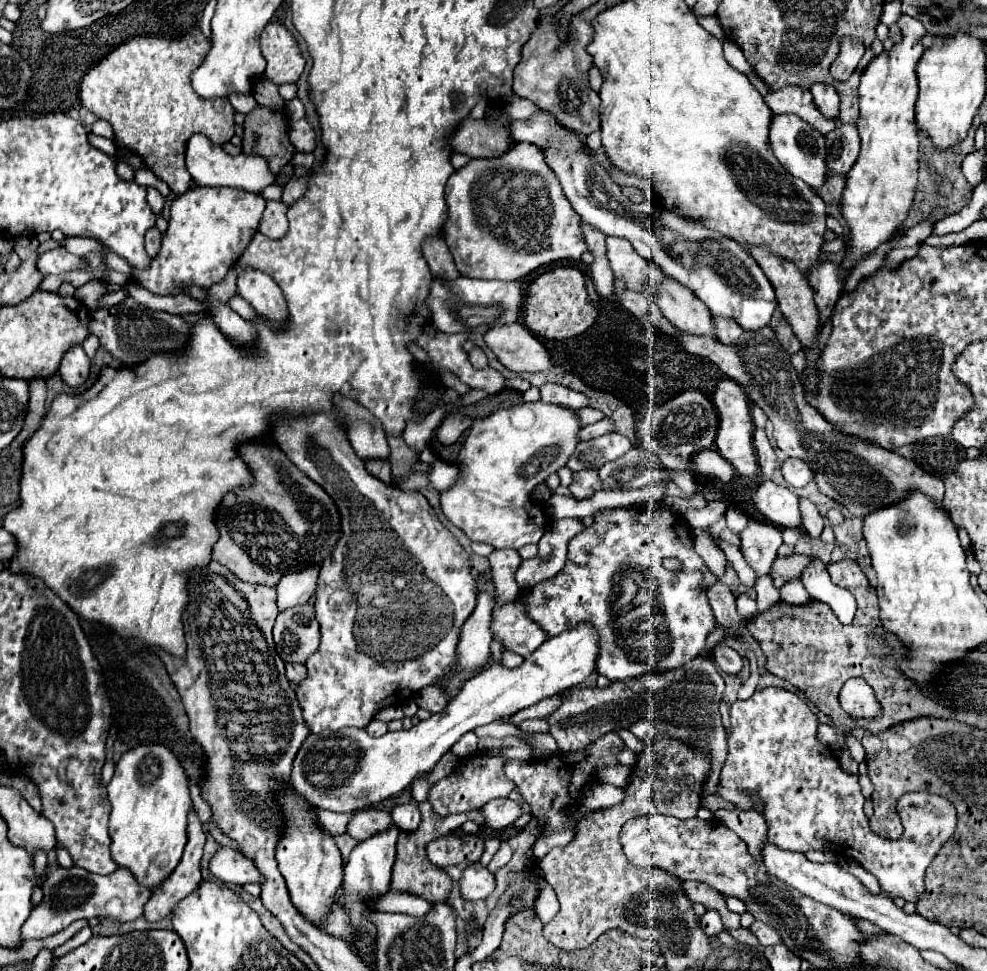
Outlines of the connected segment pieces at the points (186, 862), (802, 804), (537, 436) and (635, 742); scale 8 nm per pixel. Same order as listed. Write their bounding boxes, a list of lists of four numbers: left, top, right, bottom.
[[143,810,205,922],[721,688,957,902],[441,402,579,550],[616,730,645,753]]

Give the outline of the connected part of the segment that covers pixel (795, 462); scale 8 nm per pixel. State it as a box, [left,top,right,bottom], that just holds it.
[781,458,815,486]

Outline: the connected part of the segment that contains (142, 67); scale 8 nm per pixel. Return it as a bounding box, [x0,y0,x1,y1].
[81,26,235,194]

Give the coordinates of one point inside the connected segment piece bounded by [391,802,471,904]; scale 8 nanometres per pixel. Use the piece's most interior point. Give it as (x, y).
(413, 872)

